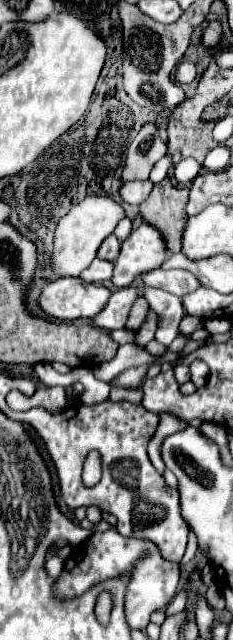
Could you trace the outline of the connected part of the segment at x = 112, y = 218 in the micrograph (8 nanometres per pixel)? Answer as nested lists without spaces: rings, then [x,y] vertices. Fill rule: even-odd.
[[[90,195],[74,205],[58,223],[54,233],[54,251],[50,255],[50,263],[60,277],[78,277],[96,257],[102,241],[114,233],[118,221],[126,217],[122,205],[106,195]]]

